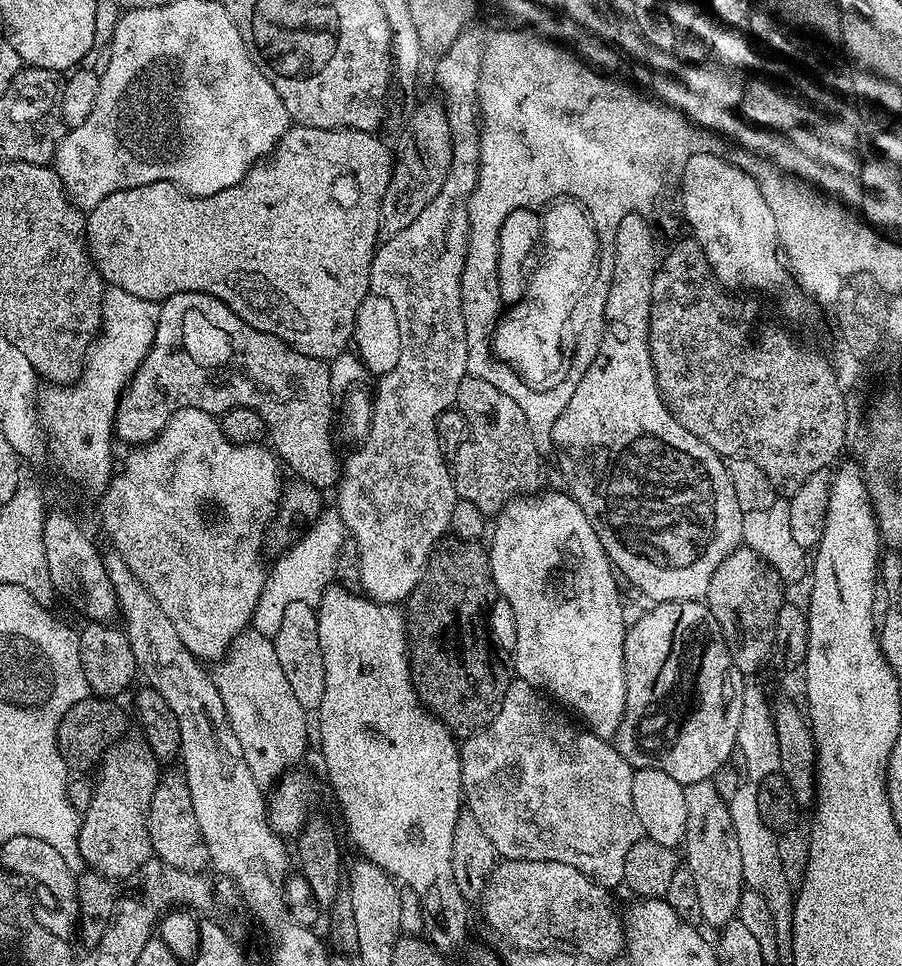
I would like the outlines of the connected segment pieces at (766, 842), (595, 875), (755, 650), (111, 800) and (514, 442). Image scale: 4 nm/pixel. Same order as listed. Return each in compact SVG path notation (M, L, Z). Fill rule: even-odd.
M741 790L728 801L730 818L734 826L734 838L738 838L738 851L742 854L742 874L744 883L749 888L758 890L762 898L770 905L770 914L774 914L774 930L778 934L778 946L782 950L792 946L792 902L794 884L788 881L784 873L784 860L780 857L780 848L776 845L777 833L762 822L762 814L758 814L758 798L755 791Z
M513 679L502 698L502 710L498 710L498 718L494 718L494 722L490 722L490 726L486 726L480 732L475 732L460 744L460 765L462 766L462 786L464 787L466 808L467 811L474 814L474 818L478 818L478 823L481 824L486 838L490 838L490 842L494 842L497 853L504 860L566 862L566 866L574 866L578 870L582 870L582 874L589 876L595 884L601 884L602 887L609 890L616 890L616 887L619 889L624 883L626 854L630 854L630 846L634 846L634 842L642 839L642 831L638 816L634 812L631 793L631 778L634 769L626 762L626 758L622 758L615 743L603 740L600 736L596 736L575 723L572 725L567 718L569 719L559 707L550 703L547 695L530 687L522 679Z
M745 546L734 549L714 570L706 603L714 614L718 626L724 631L724 641L732 652L732 663L745 674L756 672L769 663L773 653L774 622L778 622L778 610L786 603L785 585L770 562L754 549Z
M125 734L120 737L119 742L116 744L110 744L108 749L104 752L104 758L100 761L98 765L98 773L100 772L100 777L95 777L94 787L92 789L92 797L90 798L90 806L84 813L82 813L82 819L80 820L80 853L84 859L85 865L91 871L100 872L104 876L108 877L109 880L115 880L117 882L123 882L127 876L135 877L143 864L147 860L153 859L154 852L152 852L152 836L148 833L148 820L150 824L150 813L154 808L154 801L156 798L156 784L160 781L162 775L162 764L161 761L156 759L156 755L150 750L150 746L146 741L144 741L143 735L135 734L136 736L131 736L131 734Z
M466 375L458 386L454 408L455 411L460 411L460 416L468 427L468 440L462 441L457 446L456 453L453 456L451 453L450 456L452 481L459 499L473 503L485 517L492 518L517 496L536 494L545 487L545 457L538 450L538 446L534 446L534 434L530 434L530 422L526 422L526 414L522 414L522 409L517 402L514 402L514 398L510 398L510 394L502 394L502 390L490 386L489 382L482 382L482 378Z

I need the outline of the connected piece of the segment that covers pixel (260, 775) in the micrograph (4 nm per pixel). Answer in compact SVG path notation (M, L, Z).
M245 630L236 636L215 668L211 677L218 694L222 694L222 706L234 734L238 734L238 742L242 742L250 774L254 774L254 782L258 782L261 788L271 789L285 772L299 765L296 763L303 758L308 748L308 720L304 717L307 716L306 709L298 706L298 698L294 698L290 685L286 683L286 674L282 674L282 666L278 663L275 643L256 631Z

